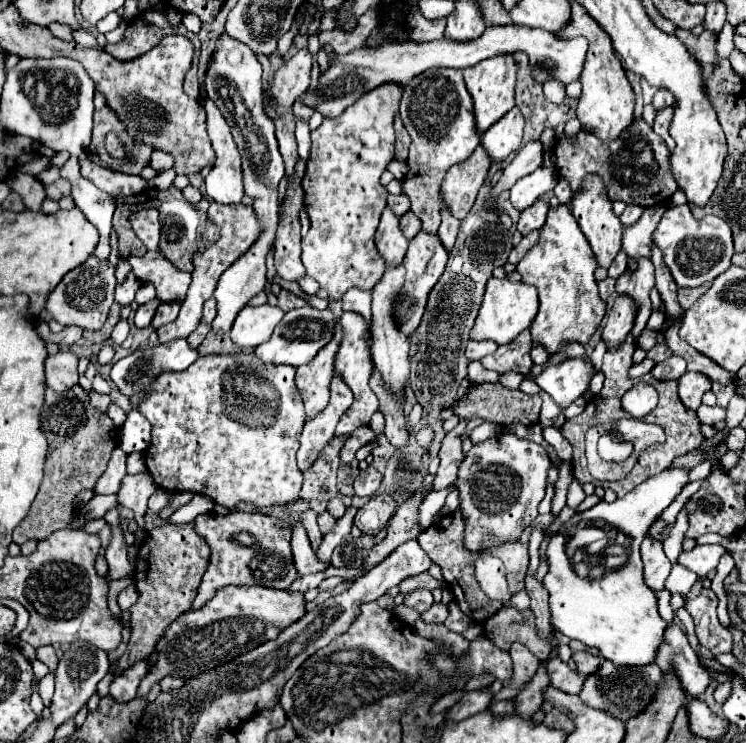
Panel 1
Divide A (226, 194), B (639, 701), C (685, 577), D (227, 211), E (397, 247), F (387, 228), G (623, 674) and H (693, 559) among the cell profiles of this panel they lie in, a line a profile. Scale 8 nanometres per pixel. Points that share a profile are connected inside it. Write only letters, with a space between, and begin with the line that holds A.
A
B G
C
D
E F
H

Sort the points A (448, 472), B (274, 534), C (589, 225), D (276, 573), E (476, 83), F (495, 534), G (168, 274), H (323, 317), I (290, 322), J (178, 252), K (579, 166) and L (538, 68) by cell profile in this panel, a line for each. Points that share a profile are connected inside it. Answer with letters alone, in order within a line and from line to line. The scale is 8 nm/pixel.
A
B D
C
E
F
G
H I
J
K
L

